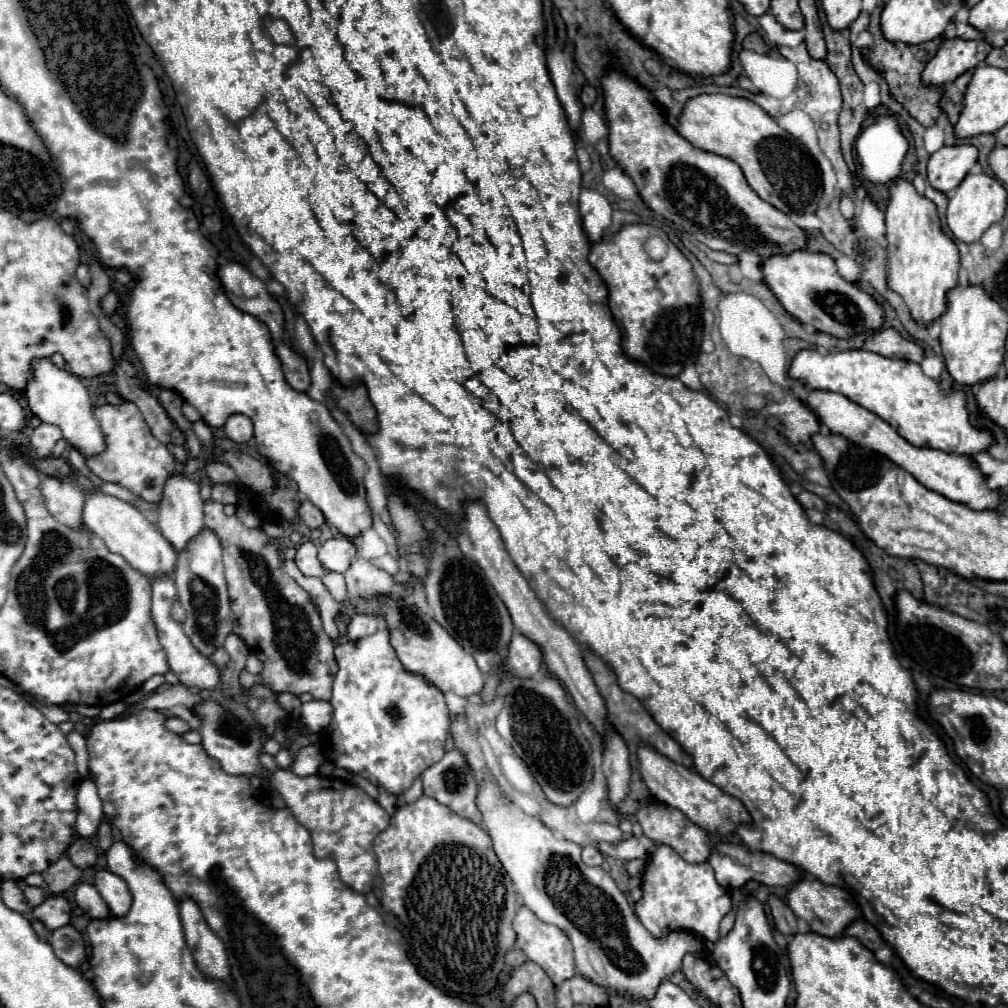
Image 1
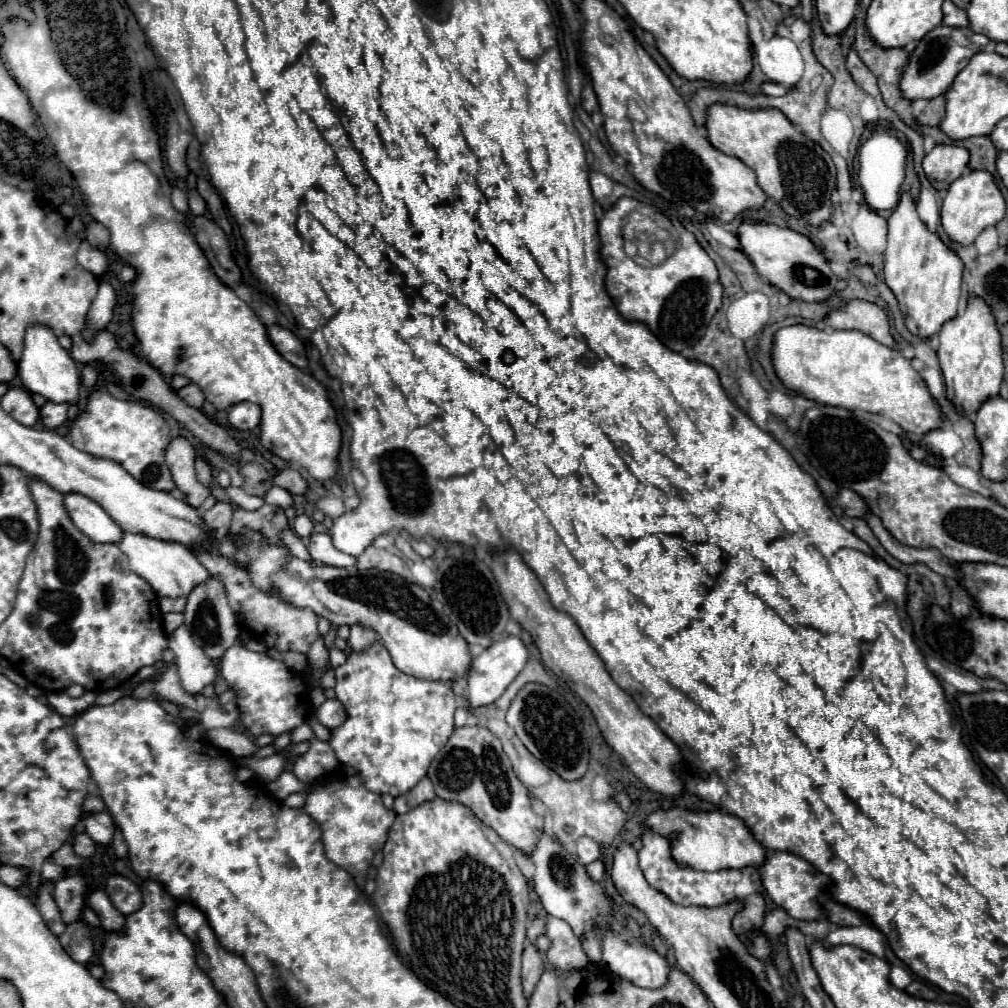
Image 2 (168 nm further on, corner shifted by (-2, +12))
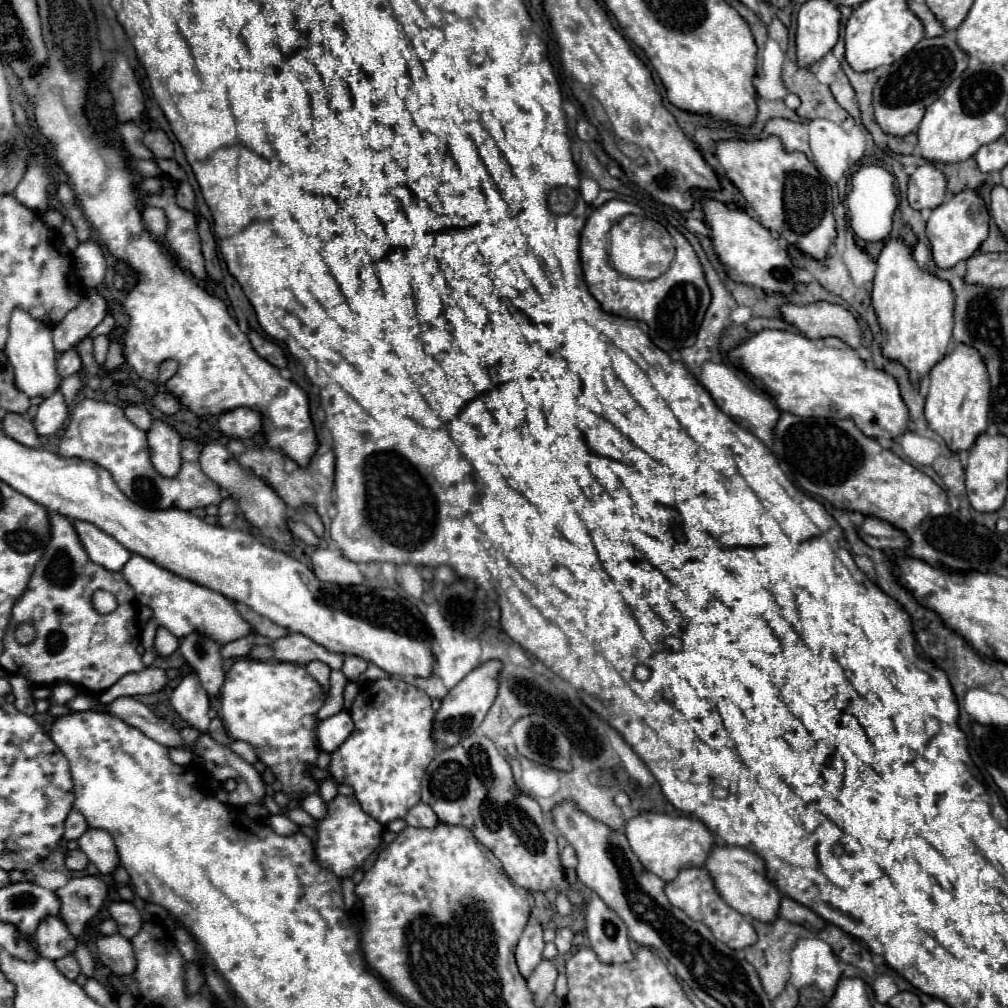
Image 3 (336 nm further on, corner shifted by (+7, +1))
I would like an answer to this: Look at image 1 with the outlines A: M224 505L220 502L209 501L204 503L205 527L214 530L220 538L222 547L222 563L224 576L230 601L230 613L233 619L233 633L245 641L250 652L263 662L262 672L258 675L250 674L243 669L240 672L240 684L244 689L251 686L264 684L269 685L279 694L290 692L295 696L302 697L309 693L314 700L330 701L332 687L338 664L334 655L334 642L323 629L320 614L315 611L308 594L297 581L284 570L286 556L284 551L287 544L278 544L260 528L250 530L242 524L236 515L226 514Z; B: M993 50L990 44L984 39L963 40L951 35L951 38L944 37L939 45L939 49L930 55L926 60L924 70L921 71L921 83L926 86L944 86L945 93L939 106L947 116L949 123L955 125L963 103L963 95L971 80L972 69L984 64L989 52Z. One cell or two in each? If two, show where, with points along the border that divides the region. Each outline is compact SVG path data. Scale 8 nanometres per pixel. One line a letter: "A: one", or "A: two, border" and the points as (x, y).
A: one
B: two, border (971, 71), (965, 71), (951, 82), (943, 85)

